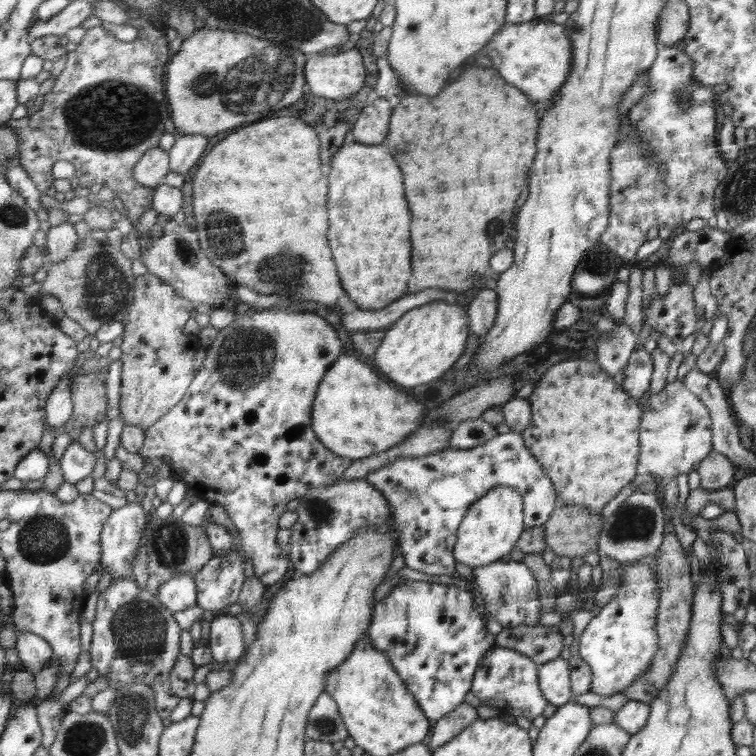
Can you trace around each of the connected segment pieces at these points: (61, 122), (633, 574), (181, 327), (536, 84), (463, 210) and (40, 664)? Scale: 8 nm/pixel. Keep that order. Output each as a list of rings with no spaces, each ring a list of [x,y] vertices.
[[[134,16],[128,19],[125,24],[134,26],[134,28],[138,30],[137,38],[131,42],[123,42],[122,40],[116,39],[116,37],[114,37],[110,31],[104,29],[102,25],[86,29],[83,38],[80,42],[76,43],[76,48],[69,52],[69,55],[67,56],[67,66],[62,74],[57,77],[55,87],[44,96],[45,99],[41,109],[31,117],[26,118],[26,122],[24,122],[24,120],[14,120],[14,126],[16,126],[16,130],[20,128],[18,132],[20,135],[22,134],[22,151],[20,151],[22,168],[30,174],[30,177],[34,180],[34,184],[38,186],[38,189],[40,189],[42,193],[46,194],[53,186],[54,174],[52,173],[52,168],[54,168],[54,164],[61,160],[69,161],[76,169],[75,185],[80,186],[81,188],[90,188],[95,184],[99,184],[104,188],[109,188],[113,193],[116,193],[123,215],[130,218],[130,221],[134,224],[136,220],[140,220],[140,218],[146,214],[146,210],[150,210],[150,207],[153,206],[153,194],[156,192],[156,188],[150,189],[150,187],[144,187],[138,184],[137,180],[134,180],[133,169],[134,166],[141,161],[141,157],[146,154],[146,151],[150,151],[150,149],[154,149],[154,147],[158,146],[160,136],[162,136],[162,132],[164,132],[164,124],[166,124],[166,120],[170,118],[170,112],[168,112],[168,100],[166,100],[166,94],[164,94],[164,82],[162,82],[162,62],[164,62],[164,66],[169,64],[170,50],[168,50],[168,40],[166,40],[166,36],[162,38],[160,26],[155,25],[155,23],[150,22],[150,20],[145,17]]]
[[[646,563],[628,564],[621,585],[613,598],[600,609],[580,636],[579,656],[593,673],[591,692],[614,696],[628,689],[638,677],[649,670],[658,651],[657,614],[660,612],[660,586],[653,569]]]
[[[151,273],[135,278],[134,292],[128,314],[121,320],[125,331],[122,334],[123,342],[119,346],[122,349],[120,360],[123,365],[118,408],[124,425],[142,427],[145,432],[161,421],[188,392],[189,385],[197,376],[198,370],[205,364],[209,346],[206,346],[206,342],[201,342],[198,336],[186,334],[186,326],[190,326],[190,318],[194,318],[196,302],[175,294],[172,286]]]
[[[537,20],[520,24],[506,23],[501,27],[498,38],[486,46],[494,68],[502,70],[502,78],[506,78],[506,82],[526,90],[526,94],[530,94],[534,102],[540,102],[545,110],[571,69],[572,45],[565,35],[564,25]]]
[[[468,68],[462,76],[458,76],[456,82],[446,86],[442,94],[438,96],[404,96],[400,104],[394,108],[394,118],[390,118],[390,138],[386,138],[386,144],[390,146],[390,154],[402,162],[402,172],[406,174],[406,198],[410,198],[410,210],[414,210],[414,282],[410,282],[410,292],[424,290],[424,288],[446,288],[446,290],[457,293],[468,290],[478,278],[482,278],[488,272],[488,260],[492,254],[500,248],[504,248],[508,240],[508,232],[512,236],[515,224],[512,224],[514,216],[514,206],[518,196],[524,190],[524,178],[528,176],[528,170],[536,154],[536,132],[538,132],[538,116],[536,110],[526,110],[534,102],[526,98],[524,92],[518,88],[506,84],[500,74],[494,68]]]
[[[21,632],[18,636],[18,646],[16,646],[22,663],[26,665],[26,670],[34,674],[46,670],[55,657],[55,651],[52,644],[30,632]]]

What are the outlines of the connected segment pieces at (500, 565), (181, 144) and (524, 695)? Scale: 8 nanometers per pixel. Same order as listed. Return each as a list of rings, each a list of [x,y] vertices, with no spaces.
[[[514,561],[493,562],[486,566],[473,569],[475,584],[485,600],[485,610],[490,613],[490,619],[496,627],[516,627],[522,624],[528,626],[540,625],[542,615],[542,582],[538,582],[538,574],[526,566],[526,562]]]
[[[184,134],[175,139],[176,143],[168,152],[169,171],[184,177],[206,152],[208,138],[200,134]]]
[[[495,647],[481,658],[472,679],[471,691],[478,696],[482,705],[498,708],[502,713],[507,712],[532,720],[540,716],[549,704],[538,684],[538,669],[539,665],[528,656],[510,648]]]

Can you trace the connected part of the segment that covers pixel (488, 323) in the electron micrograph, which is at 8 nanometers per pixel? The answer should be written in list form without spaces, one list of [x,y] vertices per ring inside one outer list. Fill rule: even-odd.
[[[482,288],[469,303],[470,330],[482,338],[489,332],[494,324],[498,309],[500,308],[500,296],[496,289]]]

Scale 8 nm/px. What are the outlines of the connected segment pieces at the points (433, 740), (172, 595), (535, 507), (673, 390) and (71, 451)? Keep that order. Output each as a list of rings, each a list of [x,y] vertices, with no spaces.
[[[465,702],[458,705],[448,716],[439,718],[434,723],[434,734],[431,734],[427,744],[430,752],[435,753],[440,746],[452,741],[457,734],[468,725],[472,725],[478,718],[477,708]]]
[[[177,573],[161,583],[157,599],[170,610],[170,613],[176,613],[197,604],[197,592],[194,575]]]
[[[516,431],[498,434],[492,437],[492,440],[474,448],[446,448],[423,457],[397,458],[394,462],[370,472],[364,479],[385,495],[392,508],[393,518],[399,532],[398,548],[404,554],[405,566],[424,572],[424,574],[430,574],[430,576],[458,574],[458,560],[454,558],[453,550],[458,540],[458,528],[462,524],[463,516],[468,512],[471,504],[480,501],[495,486],[514,487],[525,498],[526,528],[545,524],[552,516],[554,504],[556,504],[554,502],[556,491],[552,481],[544,472],[543,466],[526,448],[524,436]]]
[[[682,380],[666,383],[658,394],[648,394],[643,405],[646,405],[646,408],[640,422],[640,464],[644,467],[644,472],[670,478],[677,477],[678,474],[688,474],[695,471],[701,460],[713,452],[713,422],[709,407]]]
[[[76,440],[69,444],[60,461],[65,482],[75,485],[78,480],[84,480],[86,476],[92,474],[96,457]]]

